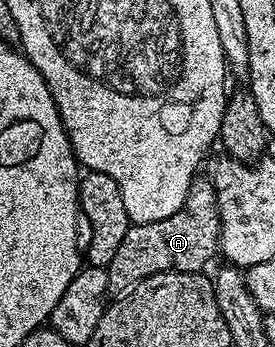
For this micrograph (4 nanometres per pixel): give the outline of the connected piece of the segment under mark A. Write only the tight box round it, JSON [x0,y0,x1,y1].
[107,175,221,291]

